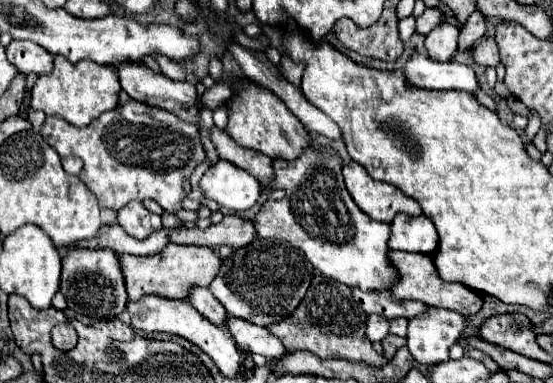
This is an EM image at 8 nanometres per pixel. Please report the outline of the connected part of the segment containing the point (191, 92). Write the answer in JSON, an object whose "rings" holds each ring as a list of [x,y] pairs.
{"rings":[[[118,65],[118,75],[120,75],[120,81],[122,81],[122,89],[136,101],[160,101],[160,105],[164,105],[164,109],[176,113],[178,117],[184,117],[186,121],[192,121],[192,123],[200,123],[200,115],[198,115],[198,107],[196,107],[196,87],[188,81],[172,81],[164,75],[158,75],[154,73],[152,69],[144,67],[140,69],[140,65]]]}

